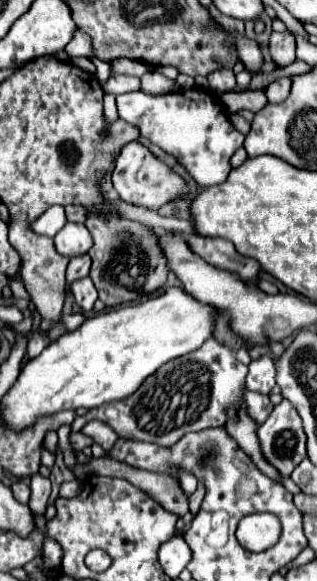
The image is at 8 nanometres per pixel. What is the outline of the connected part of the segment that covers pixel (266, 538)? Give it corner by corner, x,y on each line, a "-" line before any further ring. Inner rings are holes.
251,514
239,522
237,540
250,552
262,552
277,543
280,526
275,514

